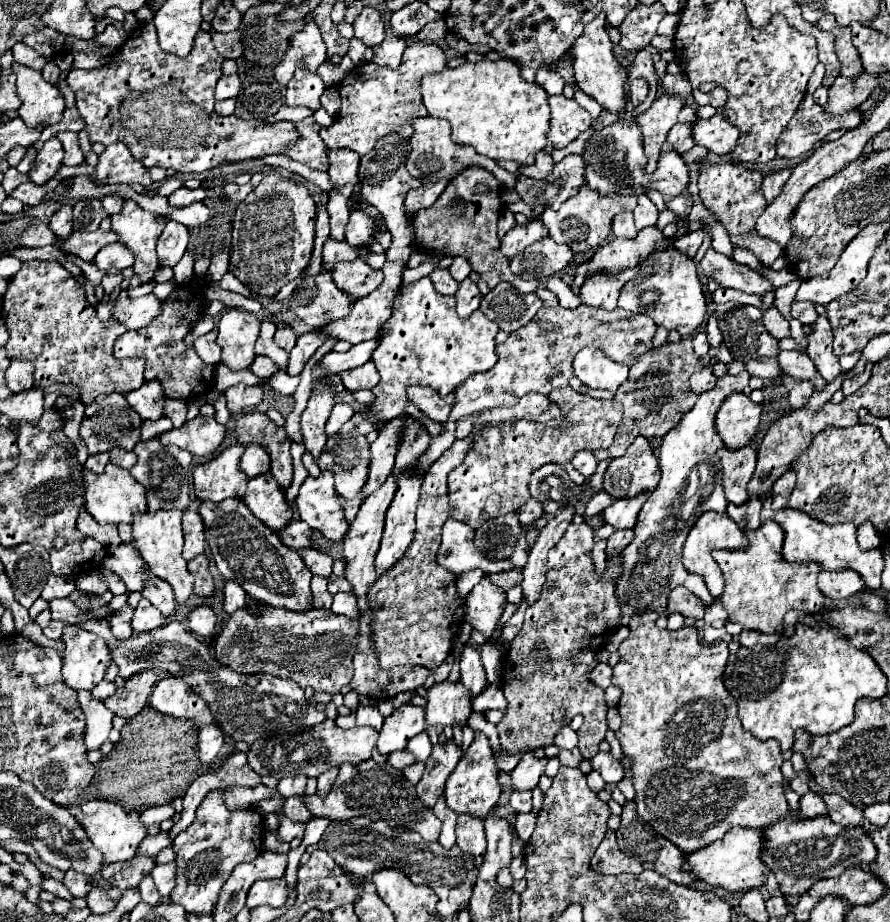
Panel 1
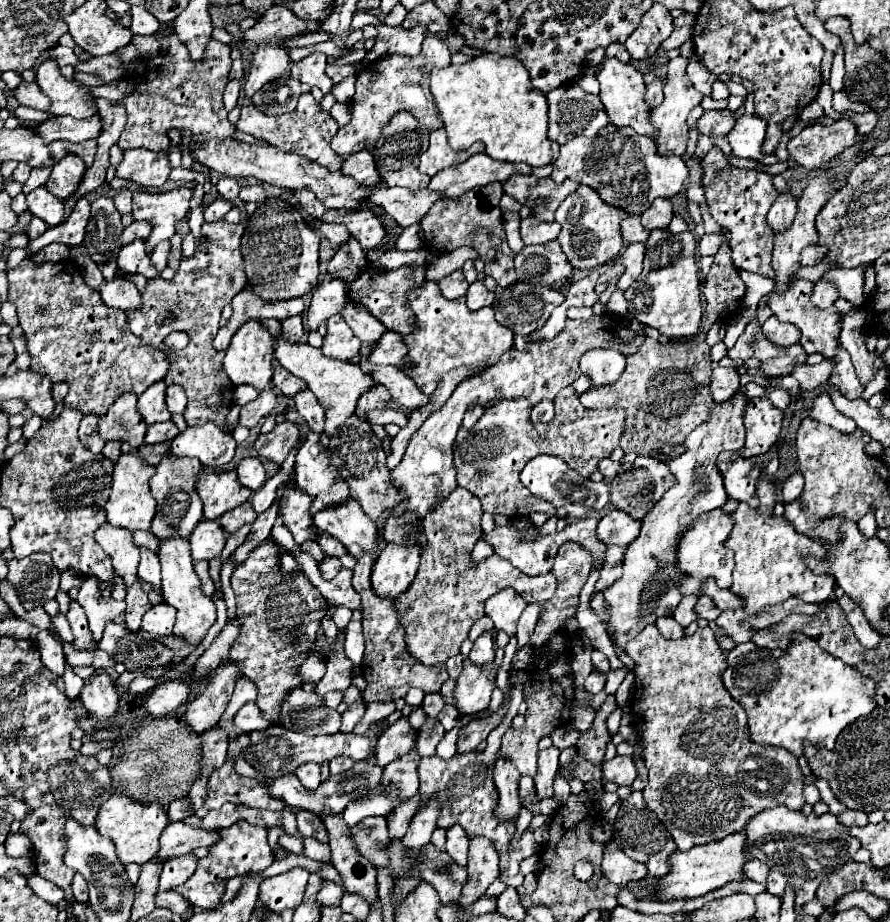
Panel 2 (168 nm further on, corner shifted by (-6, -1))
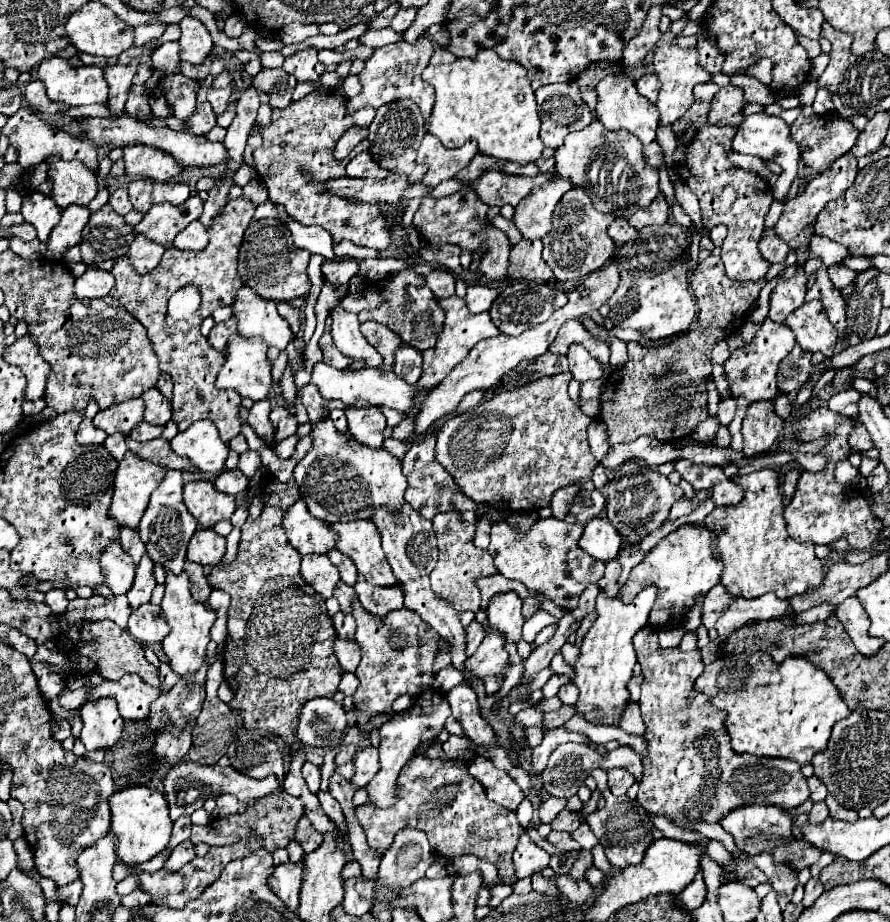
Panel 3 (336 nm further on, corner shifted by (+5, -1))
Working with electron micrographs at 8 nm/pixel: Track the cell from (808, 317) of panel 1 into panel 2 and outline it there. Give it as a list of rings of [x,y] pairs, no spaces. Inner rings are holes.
[[[819,281],[813,285],[813,293],[811,293],[811,303],[817,309],[829,309],[835,301],[839,299],[839,291],[835,289],[835,285],[827,283],[827,281]]]

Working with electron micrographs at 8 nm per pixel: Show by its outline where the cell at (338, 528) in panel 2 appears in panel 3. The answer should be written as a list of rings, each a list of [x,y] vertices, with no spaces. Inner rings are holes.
[[[350,521],[350,523],[334,523],[330,525],[336,533],[338,533],[338,545],[336,549],[342,551],[344,555],[348,555],[356,567],[358,567],[358,573],[368,579],[372,585],[378,585],[378,587],[390,587],[390,585],[402,585],[400,579],[394,577],[392,569],[390,569],[390,563],[386,559],[386,553],[380,545],[380,533],[378,529],[374,527],[372,521]]]

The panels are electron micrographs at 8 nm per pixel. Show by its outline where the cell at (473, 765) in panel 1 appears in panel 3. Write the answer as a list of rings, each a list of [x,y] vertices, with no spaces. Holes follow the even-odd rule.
[[[422,755],[412,757],[398,775],[398,785],[406,787],[400,801],[390,809],[378,809],[374,805],[362,805],[356,809],[356,817],[368,835],[372,849],[388,851],[394,835],[404,827],[420,829],[428,835],[434,853],[454,859],[462,855],[476,855],[496,865],[500,877],[514,875],[512,853],[518,837],[524,833],[516,813],[502,809],[486,799],[486,793],[474,777],[466,773],[466,761],[462,759],[428,759]]]

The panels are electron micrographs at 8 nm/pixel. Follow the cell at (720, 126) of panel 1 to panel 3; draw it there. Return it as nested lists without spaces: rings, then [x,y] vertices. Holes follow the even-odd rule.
[[[768,113],[748,115],[748,117],[744,119],[744,123],[738,127],[738,133],[736,133],[734,141],[732,141],[732,147],[734,147],[734,151],[738,151],[738,153],[754,155],[754,157],[760,157],[762,161],[774,161],[774,163],[778,163],[783,171],[772,188],[773,198],[775,200],[781,200],[787,195],[792,185],[792,179],[794,179],[796,173],[798,173],[800,147],[798,147],[798,143],[792,139],[790,125],[788,125],[784,119],[774,117],[774,115],[768,115]]]

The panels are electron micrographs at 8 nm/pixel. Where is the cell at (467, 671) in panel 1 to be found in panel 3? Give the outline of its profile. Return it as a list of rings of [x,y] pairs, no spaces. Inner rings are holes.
[[[476,619],[466,627],[466,637],[468,637],[468,645],[466,645],[466,653],[468,657],[478,649],[478,645],[482,643],[482,639],[486,637],[486,631],[482,627],[482,623],[478,623]]]

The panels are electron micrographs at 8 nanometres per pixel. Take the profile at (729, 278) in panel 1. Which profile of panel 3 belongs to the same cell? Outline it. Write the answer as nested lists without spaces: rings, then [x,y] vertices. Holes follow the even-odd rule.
[[[810,301],[786,317],[786,325],[794,331],[798,345],[804,351],[820,351],[824,357],[832,357],[838,331],[828,321],[828,315],[820,301]]]

